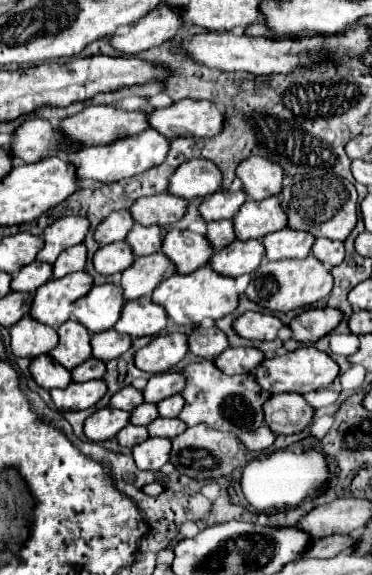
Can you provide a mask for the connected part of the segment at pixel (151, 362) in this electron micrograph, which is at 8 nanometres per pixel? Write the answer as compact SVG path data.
M182 332L154 336L150 344L136 352L134 364L150 374L160 374L176 366L188 352L188 336Z

